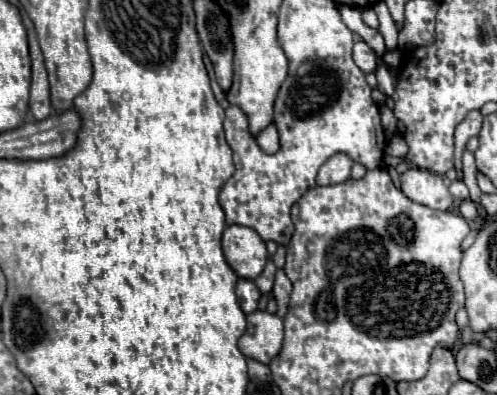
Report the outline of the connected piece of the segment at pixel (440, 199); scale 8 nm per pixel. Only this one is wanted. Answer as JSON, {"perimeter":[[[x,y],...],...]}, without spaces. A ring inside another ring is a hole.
{"perimeter":[[[409,167],[401,175],[401,191],[415,203],[427,205],[431,209],[447,211],[453,205],[453,197],[443,183],[443,177],[427,169]]]}

